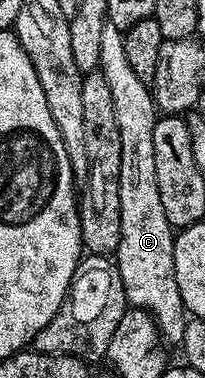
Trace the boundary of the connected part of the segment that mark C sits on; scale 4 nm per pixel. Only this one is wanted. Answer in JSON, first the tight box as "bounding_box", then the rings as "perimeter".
{"bounding_box":[98,23,187,346],"perimeter":[[[107,23],[100,46],[98,69],[108,79],[108,88],[112,91],[112,104],[116,107],[116,124],[120,127],[120,243],[116,254],[116,264],[120,279],[124,283],[127,302],[135,309],[147,309],[158,324],[158,334],[167,346],[181,346],[186,330],[187,314],[182,307],[180,291],[176,287],[174,274],[174,238],[176,230],[168,223],[164,207],[160,203],[160,187],[156,187],[156,150],[152,143],[152,131],[156,127],[159,114],[156,112],[154,94],[151,86],[132,71],[128,63],[128,54],[124,52],[126,42],[123,30]]]}

